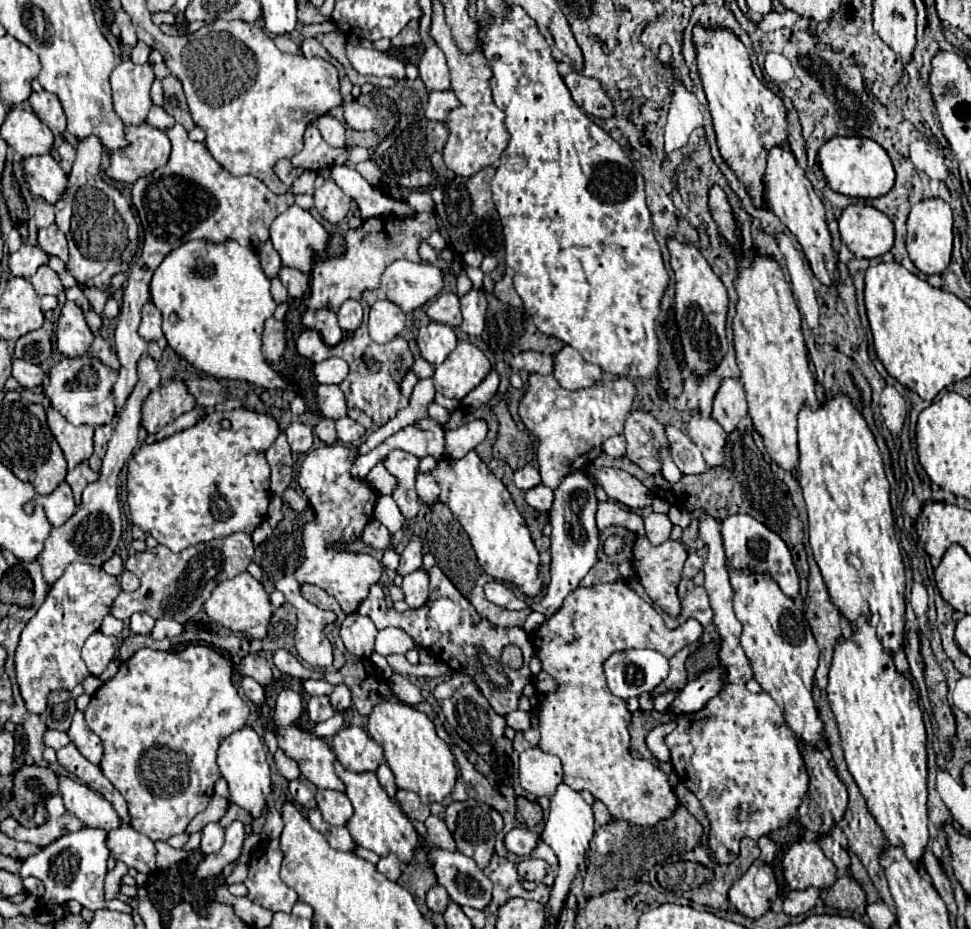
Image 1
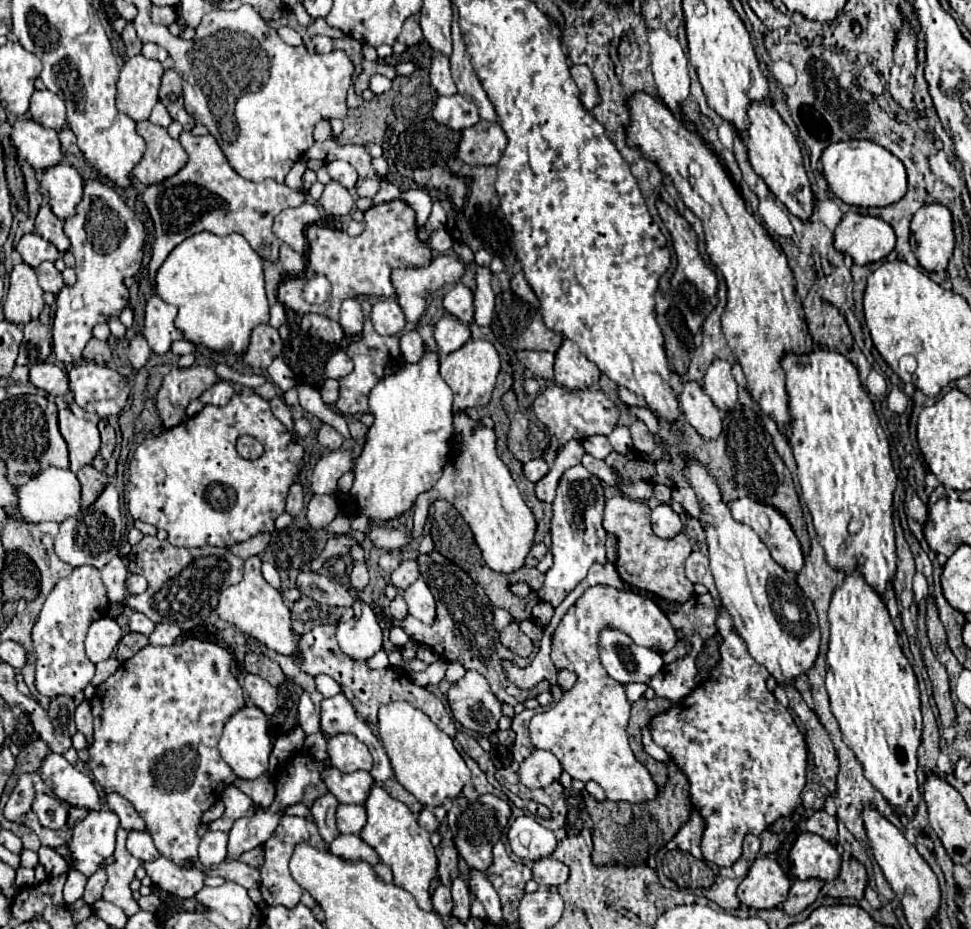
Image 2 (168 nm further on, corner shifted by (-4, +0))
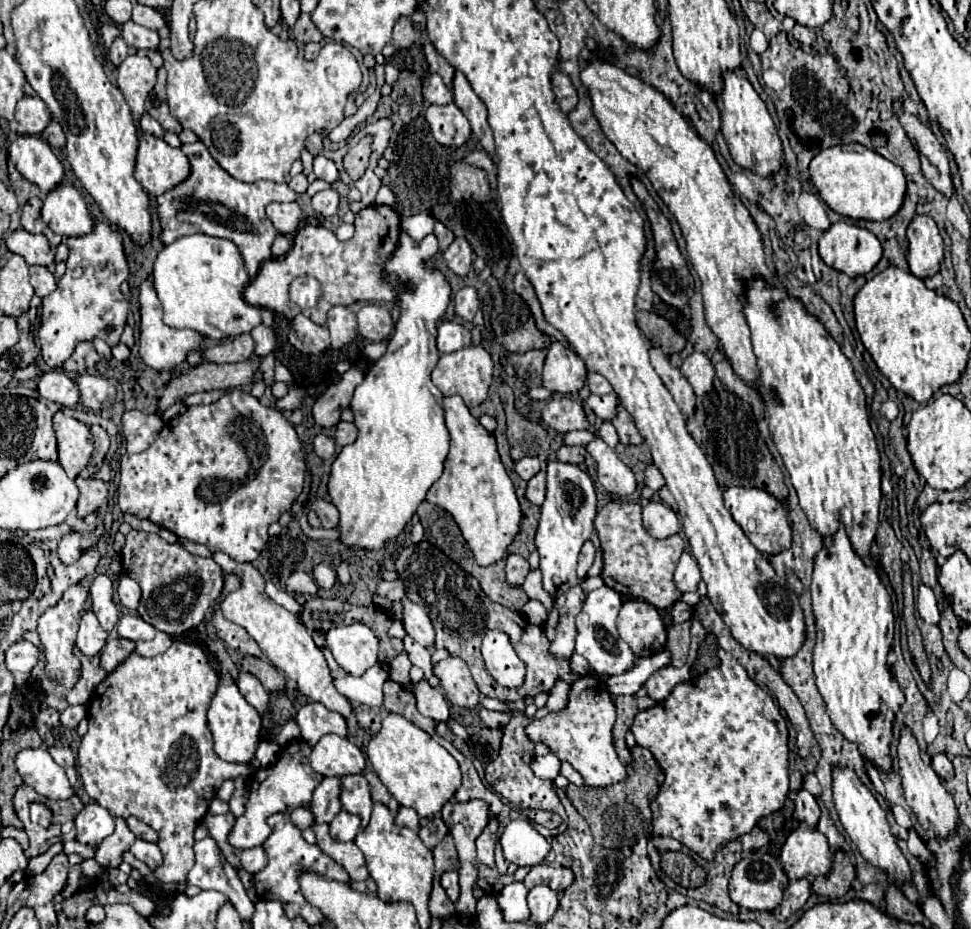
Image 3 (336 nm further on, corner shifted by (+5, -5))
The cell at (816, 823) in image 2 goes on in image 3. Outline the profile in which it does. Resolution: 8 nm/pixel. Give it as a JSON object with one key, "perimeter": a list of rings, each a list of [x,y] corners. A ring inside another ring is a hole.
{"perimeter":[[[803,788],[799,790],[795,796],[795,816],[799,822],[805,822],[809,828],[817,828],[817,822],[819,822],[819,816],[821,816],[821,810],[817,806],[817,800]]]}

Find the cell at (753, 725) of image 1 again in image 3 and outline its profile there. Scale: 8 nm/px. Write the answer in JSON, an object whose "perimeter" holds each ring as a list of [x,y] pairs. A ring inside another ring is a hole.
{"perimeter":[[[717,650],[717,656],[721,660],[719,666],[707,670],[705,674],[701,674],[697,680],[691,680],[691,682],[683,682],[683,684],[677,684],[673,688],[673,692],[659,704],[655,704],[653,708],[649,710],[643,710],[641,714],[637,714],[633,726],[631,726],[631,732],[635,734],[635,740],[639,746],[647,748],[653,752],[655,760],[659,762],[659,766],[663,768],[665,772],[665,782],[657,794],[657,798],[653,800],[651,804],[651,810],[653,810],[653,834],[655,836],[671,836],[675,840],[679,840],[683,846],[687,846],[689,850],[697,852],[703,860],[713,860],[715,854],[727,846],[729,842],[737,840],[739,836],[751,832],[755,828],[755,824],[763,818],[763,816],[769,816],[773,812],[777,812],[779,808],[783,808],[785,804],[785,798],[789,794],[789,744],[787,744],[787,722],[785,718],[781,716],[781,710],[779,706],[769,698],[769,694],[765,694],[765,690],[761,690],[749,676],[747,676],[747,670],[739,664],[737,658],[733,658],[729,652],[725,650]]]}

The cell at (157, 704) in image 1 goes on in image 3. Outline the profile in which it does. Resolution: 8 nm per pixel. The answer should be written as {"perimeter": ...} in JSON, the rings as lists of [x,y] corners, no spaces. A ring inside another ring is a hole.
{"perimeter":[[[173,642],[173,646],[165,652],[165,654],[159,654],[159,656],[153,656],[153,658],[145,658],[145,656],[139,656],[137,652],[133,652],[123,664],[119,664],[111,674],[107,674],[107,678],[95,688],[93,696],[89,698],[89,708],[87,708],[87,720],[89,720],[89,730],[87,734],[81,738],[81,746],[77,750],[77,770],[79,770],[79,776],[83,780],[83,786],[87,790],[87,794],[97,802],[101,804],[103,808],[107,808],[113,816],[121,816],[121,818],[129,818],[129,816],[135,816],[137,820],[145,822],[147,826],[151,826],[157,836],[159,836],[159,850],[163,852],[163,864],[155,870],[155,876],[159,878],[159,882],[185,882],[187,880],[187,872],[193,868],[193,832],[195,828],[199,826],[199,822],[203,820],[203,816],[207,814],[209,810],[209,804],[211,800],[215,798],[217,790],[221,788],[221,784],[225,780],[235,780],[239,776],[249,776],[251,774],[251,768],[249,766],[241,766],[241,764],[227,764],[223,762],[215,752],[213,752],[213,740],[211,740],[211,730],[209,730],[209,724],[207,724],[207,710],[211,706],[211,700],[213,700],[213,694],[217,692],[219,688],[219,676],[215,674],[215,670],[209,666],[209,658],[207,654],[195,646],[195,644],[187,644],[187,642]]]}

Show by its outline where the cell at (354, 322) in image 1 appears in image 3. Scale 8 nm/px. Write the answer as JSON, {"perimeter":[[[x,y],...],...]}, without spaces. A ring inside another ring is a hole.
{"perimeter":[[[335,306],[327,314],[327,328],[331,332],[331,348],[343,348],[357,334],[357,318],[347,306]]]}

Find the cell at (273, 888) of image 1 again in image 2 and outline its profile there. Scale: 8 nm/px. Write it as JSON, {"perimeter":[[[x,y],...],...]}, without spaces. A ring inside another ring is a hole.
{"perimeter":[[[284,815],[280,819],[280,825],[276,827],[276,831],[272,833],[272,837],[262,845],[264,847],[264,853],[266,853],[266,861],[264,865],[260,867],[260,873],[262,873],[262,883],[260,883],[260,891],[262,891],[262,897],[266,901],[266,905],[286,905],[288,909],[296,907],[304,889],[292,879],[290,875],[290,869],[288,869],[288,863],[290,863],[290,857],[292,857],[292,851],[294,847],[304,841],[310,843],[312,847],[316,849],[322,849],[326,851],[326,843],[322,841],[318,829],[314,823],[310,823],[308,819],[304,817],[294,817],[294,815]]]}

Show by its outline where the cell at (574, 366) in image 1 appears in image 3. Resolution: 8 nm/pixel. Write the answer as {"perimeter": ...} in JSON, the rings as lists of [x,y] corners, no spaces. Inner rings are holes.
{"perimeter":[[[561,342],[549,346],[545,368],[543,368],[543,386],[559,394],[577,394],[585,386],[587,368],[583,360]]]}

